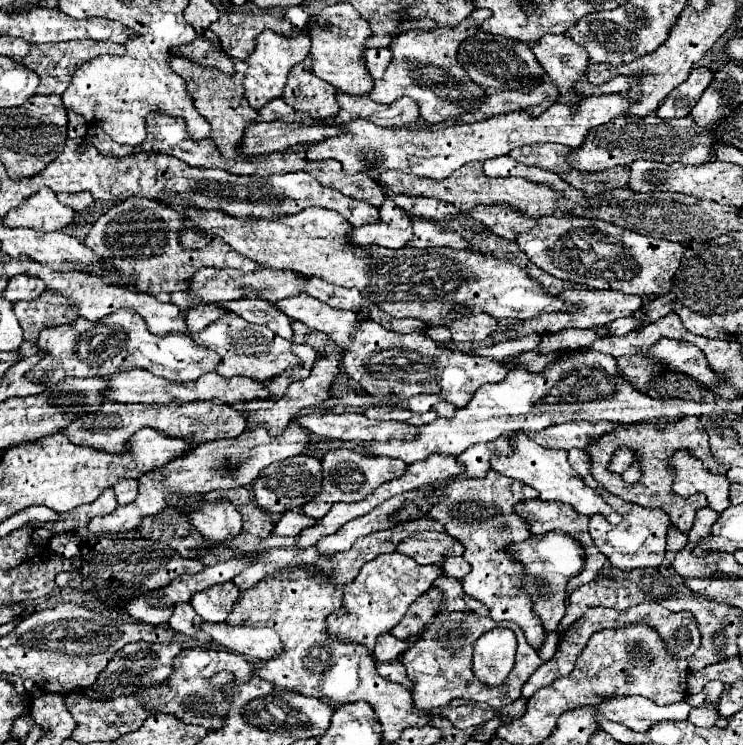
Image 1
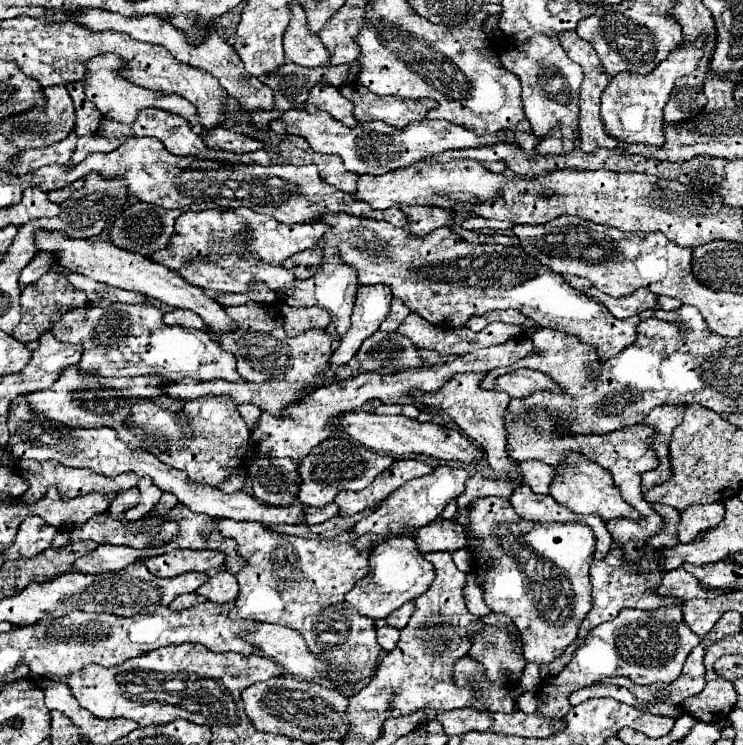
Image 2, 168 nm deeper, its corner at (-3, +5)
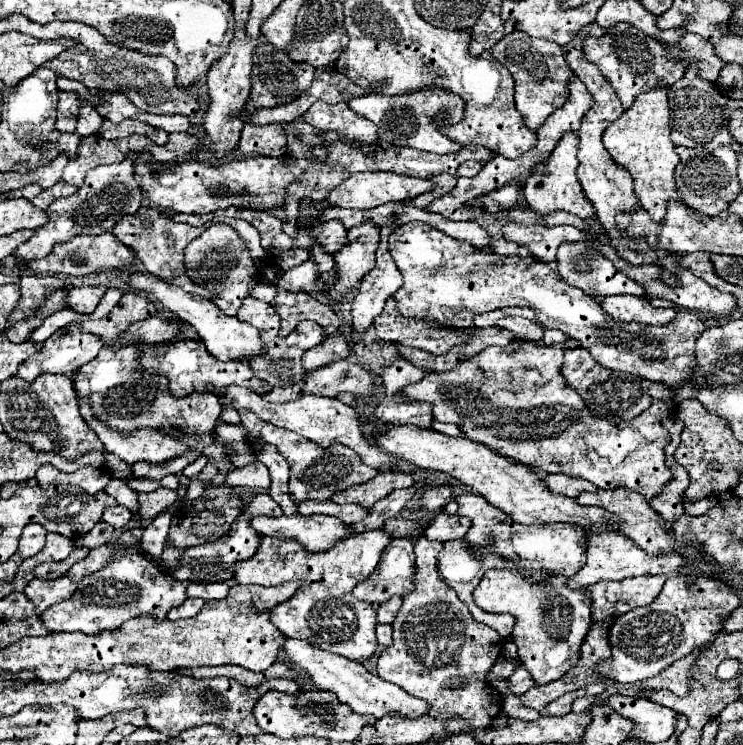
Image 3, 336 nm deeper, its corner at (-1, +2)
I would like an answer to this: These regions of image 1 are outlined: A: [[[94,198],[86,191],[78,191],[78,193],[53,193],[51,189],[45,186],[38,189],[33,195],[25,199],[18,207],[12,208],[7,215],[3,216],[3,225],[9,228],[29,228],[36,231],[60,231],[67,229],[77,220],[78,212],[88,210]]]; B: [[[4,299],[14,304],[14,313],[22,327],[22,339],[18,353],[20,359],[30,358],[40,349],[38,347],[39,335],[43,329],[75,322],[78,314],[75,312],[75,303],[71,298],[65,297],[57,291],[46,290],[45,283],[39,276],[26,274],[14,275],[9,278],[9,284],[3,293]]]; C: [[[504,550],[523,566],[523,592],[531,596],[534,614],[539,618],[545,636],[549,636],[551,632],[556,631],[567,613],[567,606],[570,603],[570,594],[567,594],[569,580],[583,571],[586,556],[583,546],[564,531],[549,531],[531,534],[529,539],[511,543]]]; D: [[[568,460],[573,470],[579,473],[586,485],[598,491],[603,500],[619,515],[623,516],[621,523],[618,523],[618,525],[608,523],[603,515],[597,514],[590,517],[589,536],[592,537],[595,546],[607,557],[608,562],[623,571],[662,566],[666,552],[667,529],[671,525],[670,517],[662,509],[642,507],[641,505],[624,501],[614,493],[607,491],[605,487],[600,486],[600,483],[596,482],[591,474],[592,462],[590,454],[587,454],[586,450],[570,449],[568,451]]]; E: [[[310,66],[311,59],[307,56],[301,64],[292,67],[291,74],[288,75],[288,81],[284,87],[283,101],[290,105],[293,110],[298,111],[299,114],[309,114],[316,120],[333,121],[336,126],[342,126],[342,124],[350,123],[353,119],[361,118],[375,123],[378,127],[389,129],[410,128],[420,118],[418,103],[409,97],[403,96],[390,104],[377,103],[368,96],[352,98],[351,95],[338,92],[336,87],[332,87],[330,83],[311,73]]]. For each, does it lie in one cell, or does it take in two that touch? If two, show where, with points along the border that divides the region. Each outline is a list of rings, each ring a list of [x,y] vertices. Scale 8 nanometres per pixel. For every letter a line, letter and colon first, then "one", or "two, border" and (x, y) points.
A: two, border (56, 194), (56, 197), (61, 202), (77, 212)
B: two, border (46, 290), (37, 298), (18, 300), (14, 304)
C: one
D: one
E: two, border (338, 92), (335, 97), (339, 110), (333, 120)

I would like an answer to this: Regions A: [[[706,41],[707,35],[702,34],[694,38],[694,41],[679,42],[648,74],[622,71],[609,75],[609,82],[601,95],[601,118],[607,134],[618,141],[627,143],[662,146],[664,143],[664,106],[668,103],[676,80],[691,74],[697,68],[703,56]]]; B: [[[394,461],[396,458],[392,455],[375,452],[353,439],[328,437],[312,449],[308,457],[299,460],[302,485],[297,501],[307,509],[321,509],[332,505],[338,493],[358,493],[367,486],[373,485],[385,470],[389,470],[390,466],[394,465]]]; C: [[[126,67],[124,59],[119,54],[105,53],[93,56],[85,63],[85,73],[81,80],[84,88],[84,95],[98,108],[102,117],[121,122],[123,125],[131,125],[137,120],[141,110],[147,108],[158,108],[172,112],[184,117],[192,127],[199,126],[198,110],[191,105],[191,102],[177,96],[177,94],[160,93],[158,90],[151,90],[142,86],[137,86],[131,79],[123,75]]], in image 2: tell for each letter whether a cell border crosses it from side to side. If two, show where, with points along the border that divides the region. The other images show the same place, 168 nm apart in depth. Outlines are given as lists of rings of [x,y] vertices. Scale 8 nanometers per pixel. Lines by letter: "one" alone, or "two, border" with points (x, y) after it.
A: one
B: one
C: one

